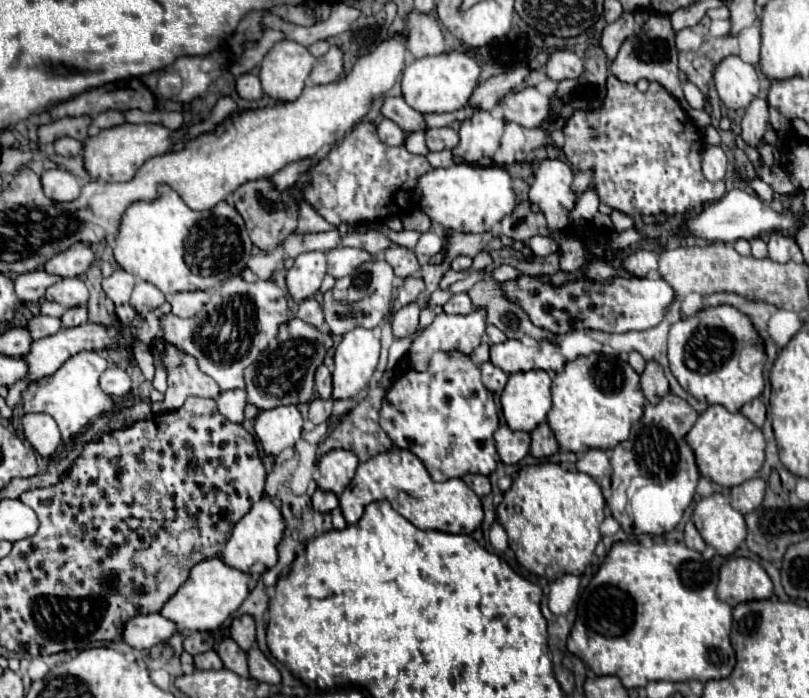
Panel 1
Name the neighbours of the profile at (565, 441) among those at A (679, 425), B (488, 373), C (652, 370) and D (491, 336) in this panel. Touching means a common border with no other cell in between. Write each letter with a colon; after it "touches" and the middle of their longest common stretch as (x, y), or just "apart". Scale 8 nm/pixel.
A: touches (630, 429)
B: apart
C: touches (642, 390)
D: apart

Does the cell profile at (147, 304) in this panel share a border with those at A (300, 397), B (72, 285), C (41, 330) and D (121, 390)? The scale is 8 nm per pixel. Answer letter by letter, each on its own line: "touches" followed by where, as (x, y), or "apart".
A: apart
B: apart
C: apart
D: apart

